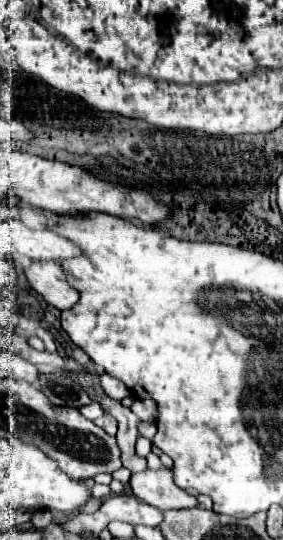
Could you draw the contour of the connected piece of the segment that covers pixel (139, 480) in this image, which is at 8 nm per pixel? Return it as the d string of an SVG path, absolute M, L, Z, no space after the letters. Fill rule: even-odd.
M161 467L157 471L145 469L143 473L135 473L135 475L131 475L129 485L137 499L141 499L161 511L191 509L191 507L199 505L193 495L185 493L183 489L179 489L173 483L173 471L167 467Z

